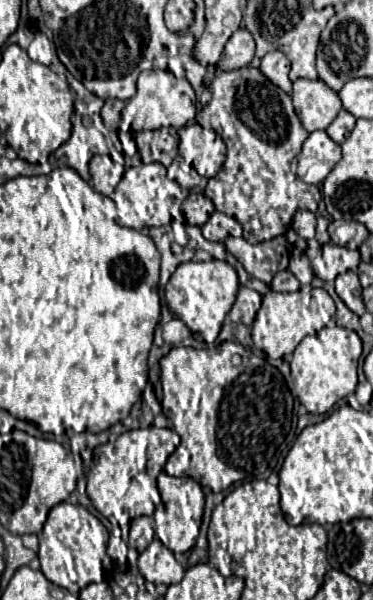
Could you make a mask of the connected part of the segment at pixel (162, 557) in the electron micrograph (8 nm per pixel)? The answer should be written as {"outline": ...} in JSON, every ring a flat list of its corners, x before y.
{"outline":[[159,538,147,546,147,550,139,556,139,572,145,580,153,584,179,584,185,576,185,568,175,560,173,552,163,546]]}

